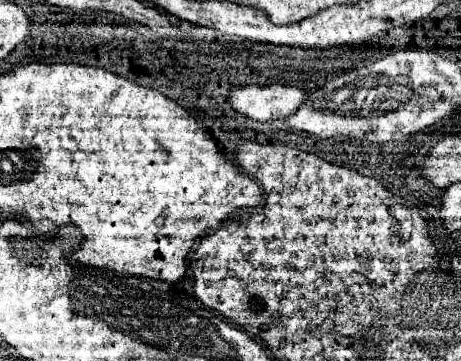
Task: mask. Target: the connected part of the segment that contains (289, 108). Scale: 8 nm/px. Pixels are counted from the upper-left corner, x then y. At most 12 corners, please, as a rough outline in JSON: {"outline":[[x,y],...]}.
{"outline":[[246,85],[232,107],[256,121],[286,119],[308,93],[288,85]]}

